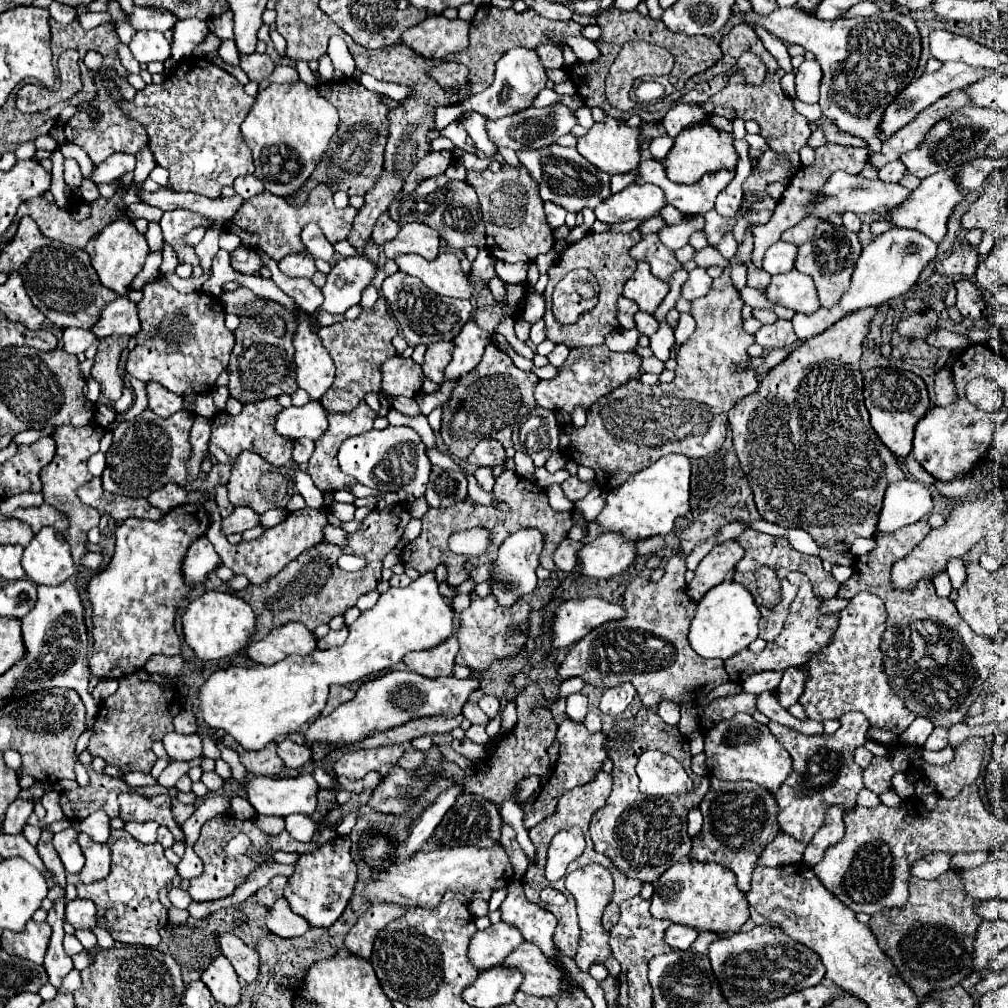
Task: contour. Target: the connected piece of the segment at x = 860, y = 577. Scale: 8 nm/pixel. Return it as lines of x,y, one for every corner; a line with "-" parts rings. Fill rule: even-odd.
921,519
893,533
879,535
875,549
855,559
853,575
841,585
837,597
851,599
861,591
869,591
885,601
889,617
881,639
881,651
883,669
895,693
915,715
929,717
937,727
951,727
967,719
967,709
977,699
983,681
1001,669
1001,657
997,657
1001,649
997,649
997,643
991,639
975,635
961,615
957,615
953,601
935,593
933,581
921,579
913,589
893,587
893,563
907,557
929,531
931,525

